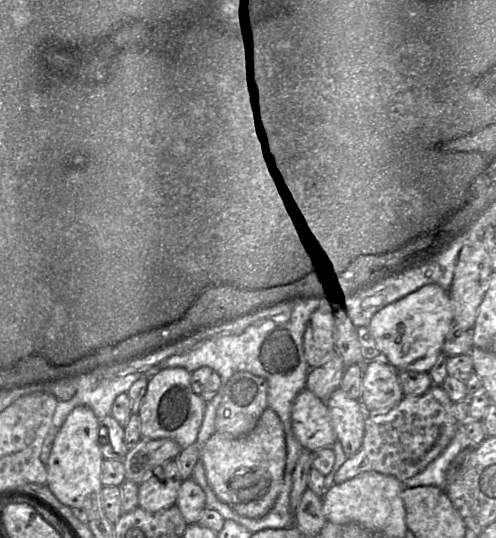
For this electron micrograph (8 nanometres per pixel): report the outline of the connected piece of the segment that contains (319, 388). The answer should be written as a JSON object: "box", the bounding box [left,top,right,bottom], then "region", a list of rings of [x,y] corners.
{"box":[306,352,344,401],"region":[[[333,352],[322,366],[310,368],[306,388],[321,400],[326,401],[335,390],[340,388],[344,370],[341,356]]]}

